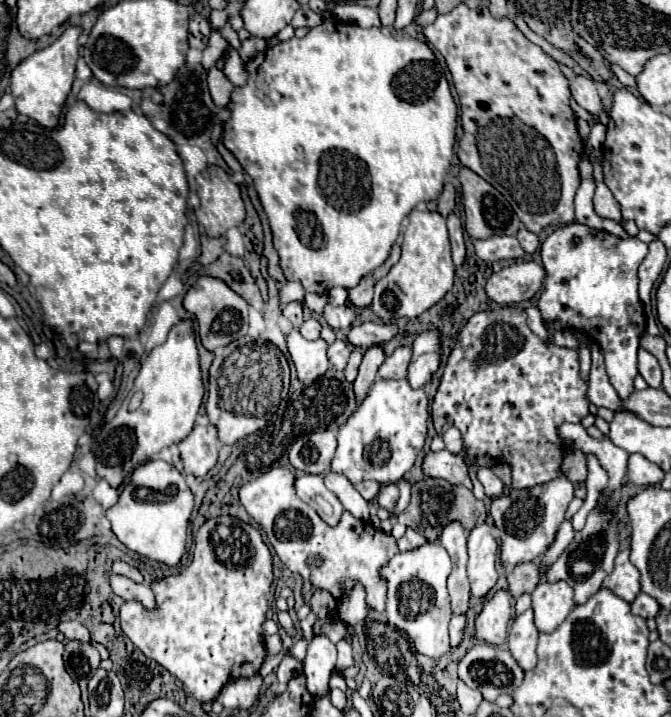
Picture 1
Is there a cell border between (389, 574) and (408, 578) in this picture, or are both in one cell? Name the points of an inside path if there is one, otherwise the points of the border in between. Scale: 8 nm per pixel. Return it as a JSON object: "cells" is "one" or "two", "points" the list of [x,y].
{"cells":"one","points":[[398,574]]}

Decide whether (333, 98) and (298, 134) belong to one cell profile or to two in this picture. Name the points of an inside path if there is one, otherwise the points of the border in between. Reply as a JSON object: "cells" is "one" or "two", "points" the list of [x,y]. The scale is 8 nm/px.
{"cells":"one","points":[[301,122]]}

